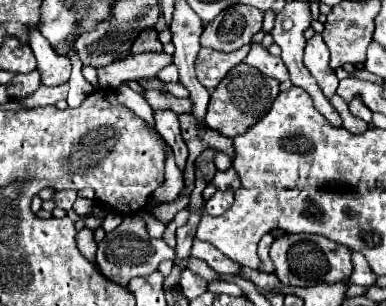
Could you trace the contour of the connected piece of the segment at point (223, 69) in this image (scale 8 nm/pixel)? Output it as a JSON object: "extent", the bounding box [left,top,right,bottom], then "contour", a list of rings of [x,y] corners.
{"extent":[196,30,266,91],"contour":[[[261,30],[252,37],[252,41],[248,45],[244,45],[242,49],[238,51],[232,51],[232,53],[220,53],[220,51],[214,51],[214,49],[200,49],[198,57],[196,57],[196,75],[198,75],[198,81],[208,89],[212,91],[222,79],[224,75],[236,67],[238,63],[242,63],[242,59],[248,55],[250,47],[254,43],[261,43],[266,33]]]}

